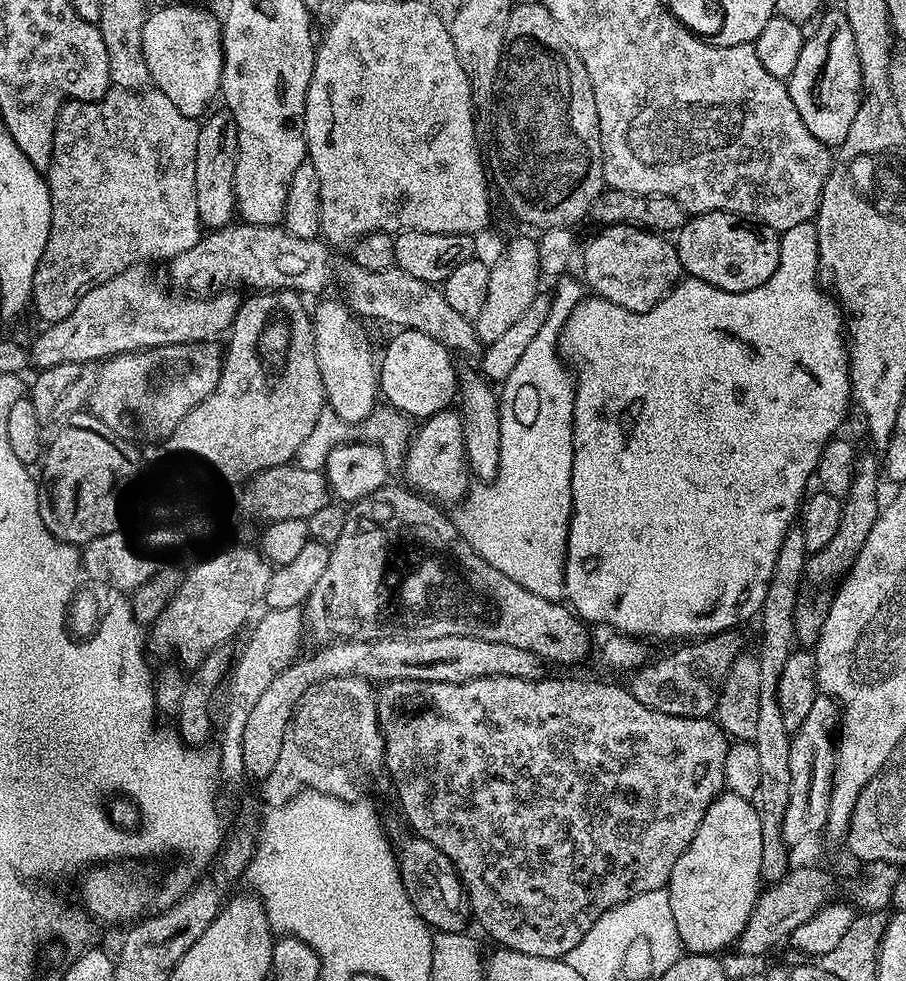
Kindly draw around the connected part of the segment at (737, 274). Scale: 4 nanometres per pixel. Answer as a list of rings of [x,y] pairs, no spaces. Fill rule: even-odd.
[[[704,212],[685,219],[684,225],[675,233],[674,243],[680,267],[691,279],[727,292],[745,292],[754,290],[754,286],[762,286],[762,282],[778,270],[778,254],[782,251],[781,237],[773,228],[765,228],[763,224],[736,216],[733,212]]]

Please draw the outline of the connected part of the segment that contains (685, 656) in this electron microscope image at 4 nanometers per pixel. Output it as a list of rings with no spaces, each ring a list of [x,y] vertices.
[[[739,631],[720,632],[717,636],[701,638],[695,642],[676,646],[669,656],[645,663],[635,673],[630,690],[642,706],[658,710],[662,714],[674,714],[678,718],[708,718],[716,711],[720,700],[720,687],[724,684],[730,666],[745,651]]]

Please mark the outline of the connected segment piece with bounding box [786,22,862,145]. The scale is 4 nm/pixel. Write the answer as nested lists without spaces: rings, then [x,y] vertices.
[[[822,22],[815,27],[810,35],[816,40],[816,72],[812,72],[812,76],[796,76],[789,71],[786,83],[794,110],[798,110],[802,122],[806,122],[806,130],[810,130],[818,142],[831,145],[832,140],[843,141],[850,132],[854,114],[858,114],[862,89],[860,84],[828,84],[828,32]]]

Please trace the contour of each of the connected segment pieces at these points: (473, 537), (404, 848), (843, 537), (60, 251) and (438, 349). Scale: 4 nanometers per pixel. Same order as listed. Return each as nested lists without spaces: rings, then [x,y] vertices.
[[[560,278],[555,281],[556,288],[554,287],[552,309],[550,310],[550,316],[547,318],[546,324],[542,326],[542,330],[538,331],[538,334],[531,339],[530,346],[526,349],[526,354],[518,361],[518,366],[514,366],[514,370],[510,370],[510,374],[502,382],[504,393],[502,390],[498,396],[501,416],[501,460],[499,475],[487,486],[484,486],[484,489],[473,487],[468,495],[464,497],[459,507],[457,507],[461,508],[457,510],[456,516],[454,515],[454,523],[456,528],[460,531],[461,538],[463,538],[481,558],[486,562],[490,562],[490,566],[502,570],[502,574],[506,574],[506,578],[518,582],[518,586],[530,590],[530,594],[538,594],[542,598],[555,601],[559,601],[561,597],[565,595],[564,549],[567,549],[568,546],[568,523],[572,520],[572,454],[574,451],[572,446],[572,419],[574,418],[574,402],[576,401],[574,380],[558,351],[558,345],[560,343],[560,332],[564,328],[566,318],[570,318],[570,314],[586,296],[585,289],[582,287],[579,279],[576,279],[577,281],[568,279],[569,278]]]
[[[409,835],[409,840],[398,844],[398,863],[402,886],[418,914],[428,923],[428,927],[436,932],[462,932],[473,919],[472,907],[455,866],[430,842],[421,836]]]
[[[872,450],[861,451],[854,466],[854,482],[850,482],[850,490],[842,498],[842,518],[838,522],[838,534],[830,538],[821,552],[809,555],[804,563],[804,576],[807,579],[812,579],[816,584],[828,584],[832,576],[840,578],[851,570],[866,538],[870,538],[870,530],[874,530],[874,522],[880,517],[880,480],[882,481],[882,470],[877,453]]]
[[[152,86],[143,90],[113,87],[105,92],[100,100],[70,100],[61,104],[60,112],[56,115],[56,132],[52,135],[52,153],[46,169],[48,193],[52,199],[50,238],[46,242],[46,250],[42,250],[38,270],[34,270],[30,301],[34,312],[36,308],[37,314],[44,322],[53,324],[66,318],[66,314],[70,314],[74,306],[78,306],[80,299],[90,290],[94,290],[94,286],[114,278],[114,274],[126,270],[131,264],[153,262],[152,260],[167,262],[172,257],[190,250],[190,246],[200,240],[202,225],[198,218],[198,198],[194,194],[194,154],[198,154],[199,133],[200,124],[193,117],[182,114],[182,110],[178,110],[178,106],[174,106],[174,102],[166,98],[166,94],[157,92]]]
[[[413,328],[395,333],[396,337],[384,348],[384,357],[378,360],[380,396],[397,412],[409,418],[427,418],[445,411],[458,396],[458,368],[452,365],[453,353],[442,346],[430,334],[422,334]]]

